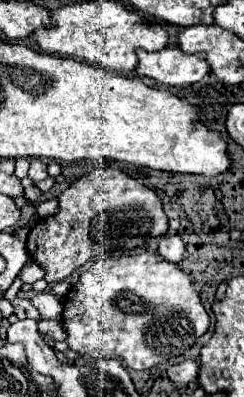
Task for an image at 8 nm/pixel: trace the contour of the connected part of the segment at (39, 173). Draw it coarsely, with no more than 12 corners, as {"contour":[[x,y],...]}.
{"contour":[[32,159],[30,177],[34,183],[46,179],[46,161]]}

